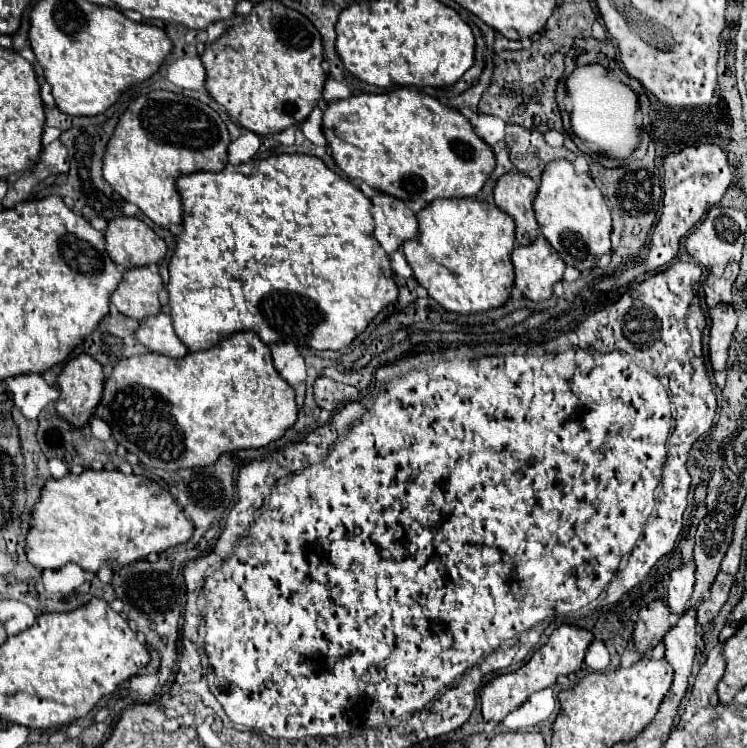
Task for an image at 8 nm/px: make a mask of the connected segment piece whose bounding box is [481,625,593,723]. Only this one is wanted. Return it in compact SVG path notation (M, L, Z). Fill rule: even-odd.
M573 625L557 627L551 633L551 637L547 639L547 643L541 649L537 649L521 669L517 669L513 673L499 675L483 687L483 691L481 691L481 703L483 703L481 711L483 711L485 721L495 721L495 723L503 721L511 711L519 709L529 699L531 693L555 685L559 675L577 673L583 665L585 651L591 645L591 641L593 641L593 635L585 629L579 629L579 627L573 627Z

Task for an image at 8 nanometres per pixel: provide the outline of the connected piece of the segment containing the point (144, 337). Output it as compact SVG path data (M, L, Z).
M161 313L149 319L141 321L139 331L135 333L135 337L149 347L155 353L161 355L169 355L169 357L185 357L189 353L187 345L183 345L183 341L179 341L173 325L171 325L171 317Z

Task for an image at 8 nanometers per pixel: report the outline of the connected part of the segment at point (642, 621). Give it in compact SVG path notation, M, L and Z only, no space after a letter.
M653 601L649 607L643 607L633 629L633 643L637 653L645 657L663 641L669 629L669 607L663 601Z

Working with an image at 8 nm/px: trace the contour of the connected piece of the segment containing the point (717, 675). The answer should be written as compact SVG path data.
M717 645L715 649L709 651L707 661L703 663L703 667L699 669L697 677L695 677L695 685L693 685L693 699L695 703L707 703L707 705L717 705L717 683L723 677L723 655L721 655L721 645Z

